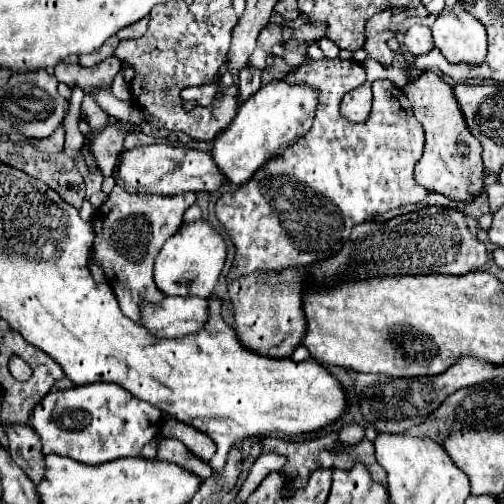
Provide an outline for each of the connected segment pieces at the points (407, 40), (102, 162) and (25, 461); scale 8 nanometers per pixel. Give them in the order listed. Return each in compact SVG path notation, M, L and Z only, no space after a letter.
M409 28L405 32L403 38L403 46L409 54L419 56L419 54L427 54L429 50L433 50L433 42L431 42L431 30L429 28Z
M107 126L89 144L89 150L95 156L97 166L105 178L115 172L119 150L123 150L123 138L125 138L123 128L119 128L119 126Z
M5 426L9 438L9 454L13 462L39 484L45 478L45 456L41 450L41 438L31 426Z

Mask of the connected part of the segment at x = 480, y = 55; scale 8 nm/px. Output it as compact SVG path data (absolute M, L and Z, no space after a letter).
M455 4L451 12L443 12L431 30L435 46L451 64L483 64L487 56L487 34L483 24L459 4Z

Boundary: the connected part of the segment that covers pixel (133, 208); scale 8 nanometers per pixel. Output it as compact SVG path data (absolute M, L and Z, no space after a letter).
M119 184L113 188L113 192L107 196L107 200L95 210L93 214L93 256L97 264L103 268L107 284L113 288L121 312L131 318L139 320L137 304L139 298L159 302L165 298L165 294L155 286L153 280L153 262L159 250L163 248L165 240L171 238L179 226L183 224L183 212L195 204L195 194L175 194L175 196L159 196L159 194L137 194L127 192Z

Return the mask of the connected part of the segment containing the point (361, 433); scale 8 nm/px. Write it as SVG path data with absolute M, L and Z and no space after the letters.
M357 424L347 426L347 428L343 428L343 430L339 432L339 444L343 444L343 448L353 448L353 446L357 446L363 438L365 438L365 430L363 430L361 426L357 426Z

